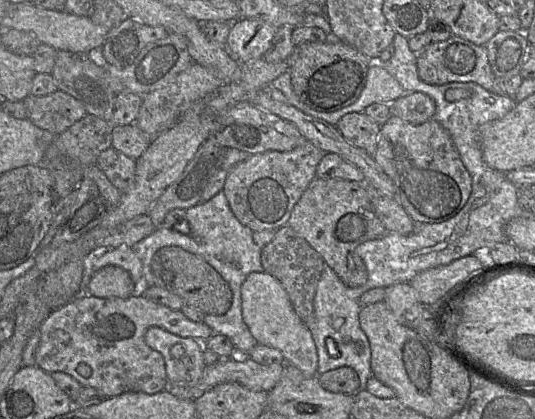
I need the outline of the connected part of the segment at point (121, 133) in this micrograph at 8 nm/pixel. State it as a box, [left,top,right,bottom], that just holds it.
[112,123,152,160]

